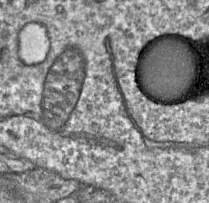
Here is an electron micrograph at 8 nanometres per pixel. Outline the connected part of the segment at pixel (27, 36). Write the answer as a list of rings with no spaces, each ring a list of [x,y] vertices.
[[[37,22],[26,24],[19,32],[18,56],[21,61],[28,61],[36,55],[36,61],[43,62],[49,52],[49,40],[45,27]]]

